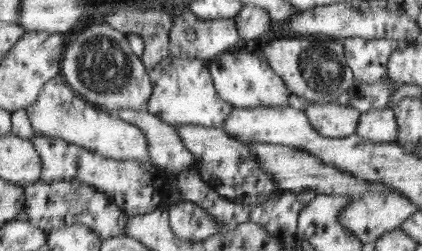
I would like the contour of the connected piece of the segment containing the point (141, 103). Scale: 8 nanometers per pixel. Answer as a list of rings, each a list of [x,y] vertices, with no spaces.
[[[106,24],[91,25],[73,37],[68,49],[65,49],[61,76],[85,101],[110,112],[121,108],[147,108],[152,96],[150,78],[141,59],[132,53],[127,37]]]

